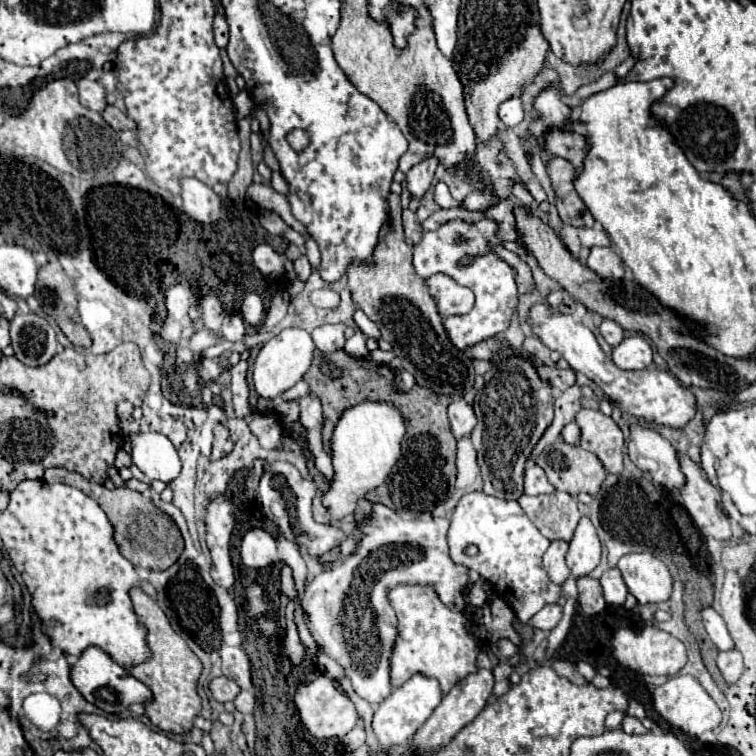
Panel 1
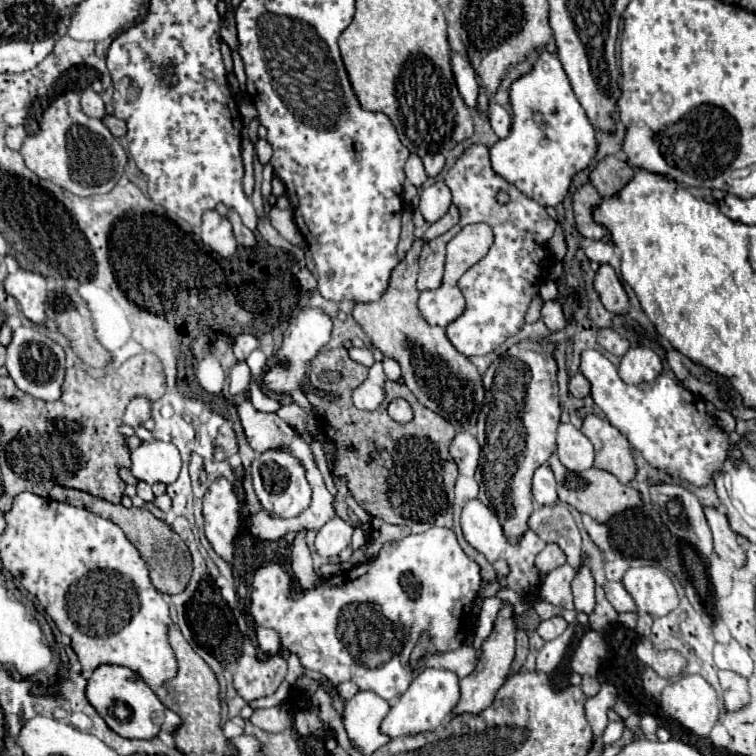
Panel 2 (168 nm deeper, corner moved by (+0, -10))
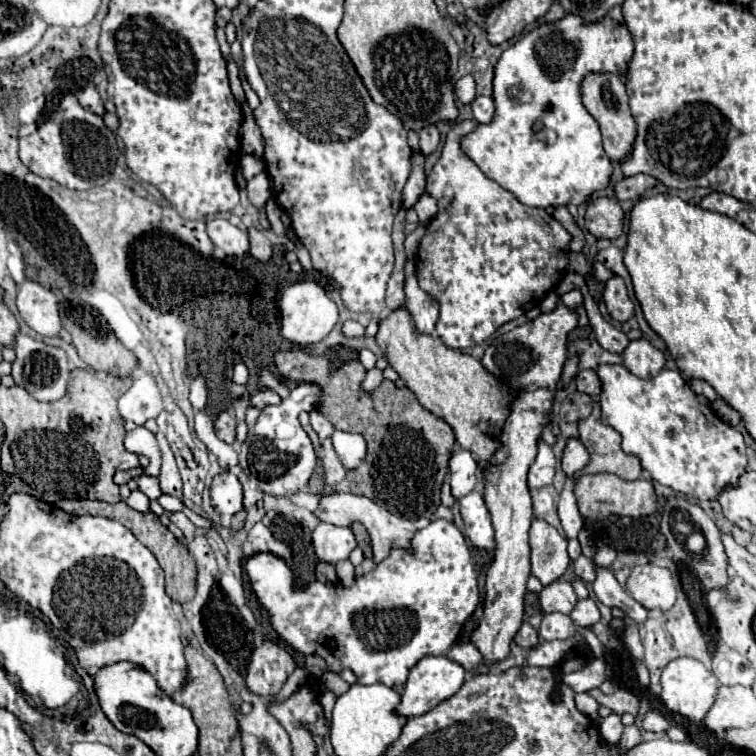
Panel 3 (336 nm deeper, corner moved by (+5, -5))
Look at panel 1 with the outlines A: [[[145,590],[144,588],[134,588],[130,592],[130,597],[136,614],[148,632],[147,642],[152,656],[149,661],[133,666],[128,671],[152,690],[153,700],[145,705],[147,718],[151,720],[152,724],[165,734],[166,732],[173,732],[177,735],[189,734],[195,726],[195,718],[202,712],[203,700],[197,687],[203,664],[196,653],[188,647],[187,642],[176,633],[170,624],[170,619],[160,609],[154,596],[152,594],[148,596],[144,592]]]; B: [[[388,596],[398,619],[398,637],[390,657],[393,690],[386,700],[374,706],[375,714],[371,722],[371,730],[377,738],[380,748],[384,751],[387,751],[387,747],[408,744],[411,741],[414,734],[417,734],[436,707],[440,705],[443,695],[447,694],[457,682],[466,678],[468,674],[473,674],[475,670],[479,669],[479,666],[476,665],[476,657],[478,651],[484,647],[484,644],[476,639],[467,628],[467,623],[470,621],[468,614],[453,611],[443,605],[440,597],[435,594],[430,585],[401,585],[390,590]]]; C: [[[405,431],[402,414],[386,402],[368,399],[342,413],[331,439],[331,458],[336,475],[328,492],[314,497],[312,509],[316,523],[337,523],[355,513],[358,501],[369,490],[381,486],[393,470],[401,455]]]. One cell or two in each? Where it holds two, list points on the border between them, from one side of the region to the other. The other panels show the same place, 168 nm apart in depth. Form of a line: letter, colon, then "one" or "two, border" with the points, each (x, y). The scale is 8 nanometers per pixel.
A: one
B: two, border (393, 688), (417, 671), (420, 671), (430, 677), (434, 677), (439, 683), (443, 694)
C: two, border (322, 496), (322, 504), (327, 509), (330, 522)

